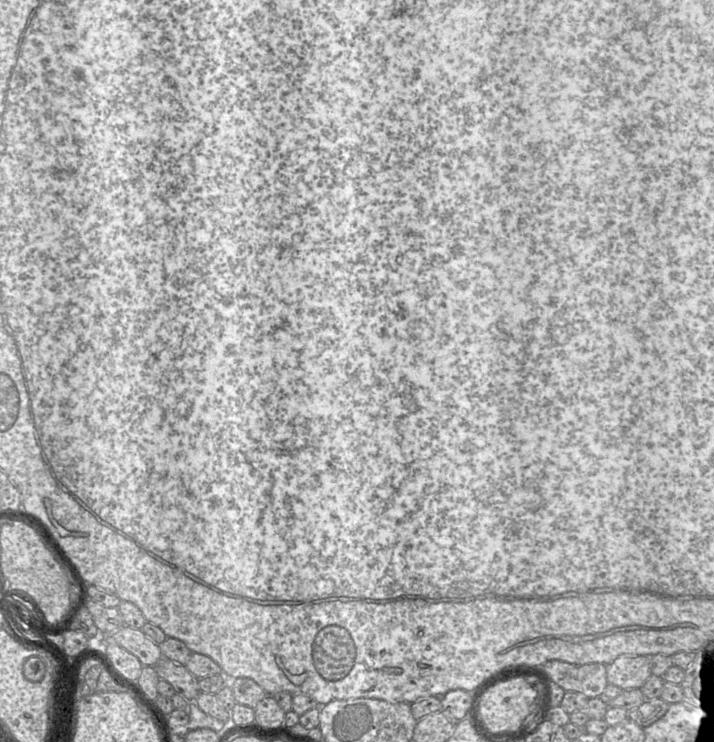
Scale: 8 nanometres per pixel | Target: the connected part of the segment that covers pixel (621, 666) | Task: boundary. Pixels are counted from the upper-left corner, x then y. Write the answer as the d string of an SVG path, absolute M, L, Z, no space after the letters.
M622 656L607 664L607 681L623 690L640 690L651 676L650 657Z

